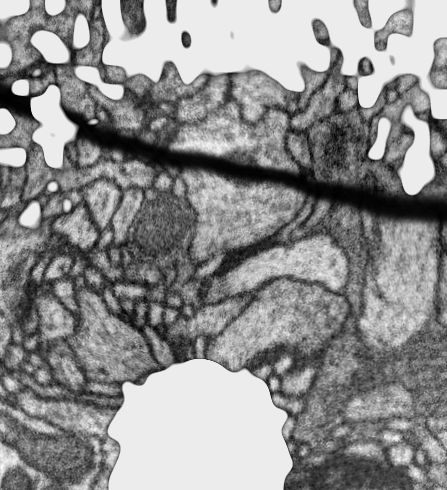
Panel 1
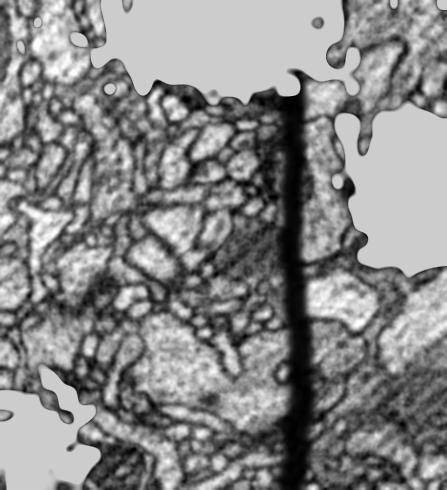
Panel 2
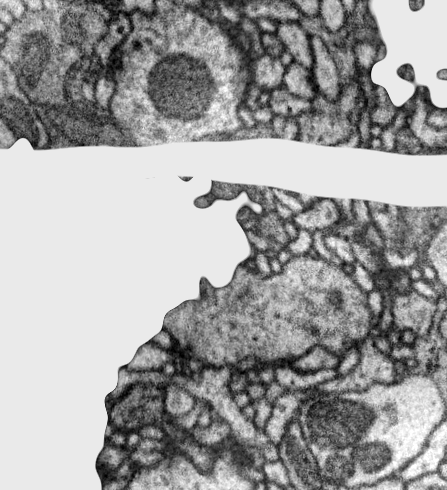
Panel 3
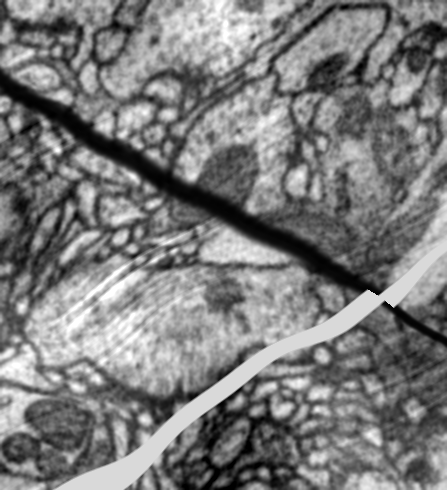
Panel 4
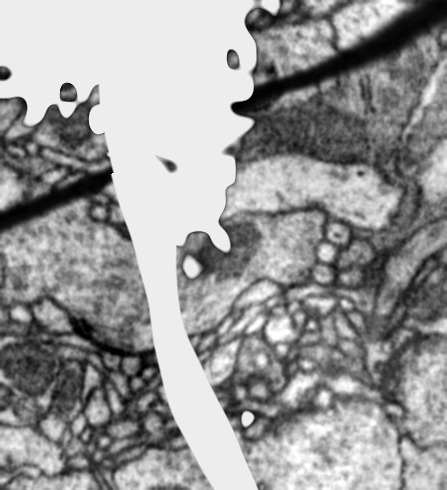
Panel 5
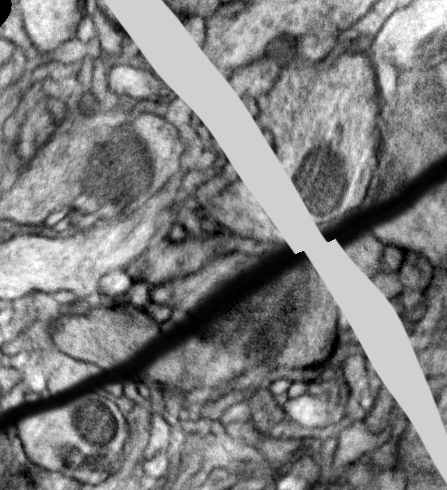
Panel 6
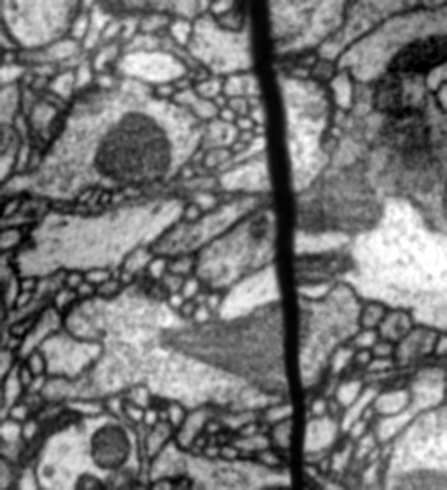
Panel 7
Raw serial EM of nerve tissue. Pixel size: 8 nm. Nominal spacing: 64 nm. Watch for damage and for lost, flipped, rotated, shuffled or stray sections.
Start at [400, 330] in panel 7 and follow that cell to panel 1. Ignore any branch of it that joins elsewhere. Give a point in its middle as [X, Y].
[296, 383]

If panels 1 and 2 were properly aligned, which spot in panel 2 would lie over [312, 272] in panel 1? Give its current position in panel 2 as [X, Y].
[341, 315]

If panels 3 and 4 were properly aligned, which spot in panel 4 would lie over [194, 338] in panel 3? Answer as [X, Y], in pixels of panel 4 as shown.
[210, 361]

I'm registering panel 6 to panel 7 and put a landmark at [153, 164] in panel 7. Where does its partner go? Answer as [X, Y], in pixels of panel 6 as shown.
[140, 174]

